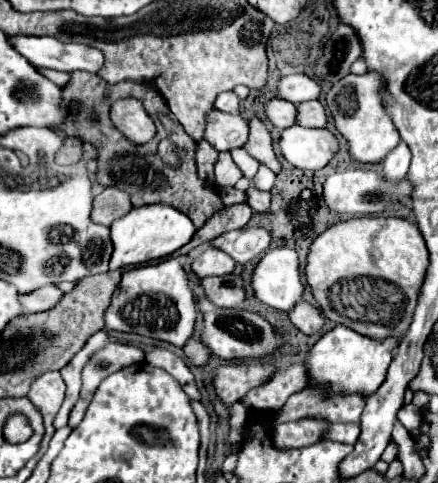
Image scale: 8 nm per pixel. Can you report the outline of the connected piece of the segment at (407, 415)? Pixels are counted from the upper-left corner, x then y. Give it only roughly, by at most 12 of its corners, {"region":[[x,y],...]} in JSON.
{"region":[[406,404],[398,420],[412,434],[422,422],[420,408]]}

